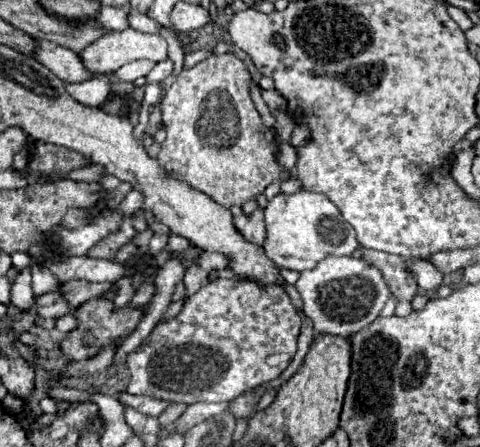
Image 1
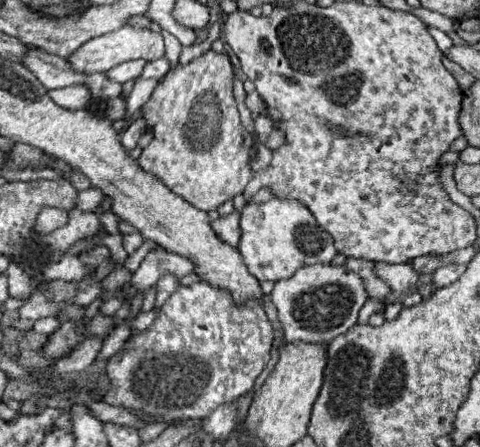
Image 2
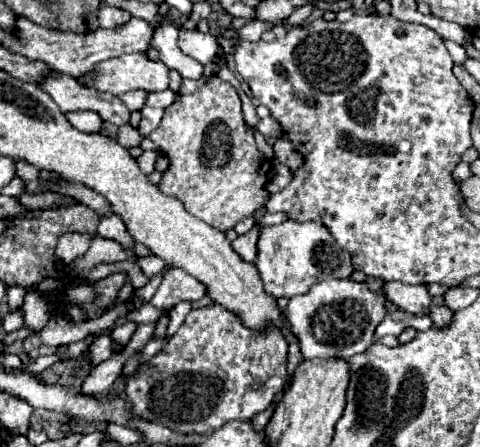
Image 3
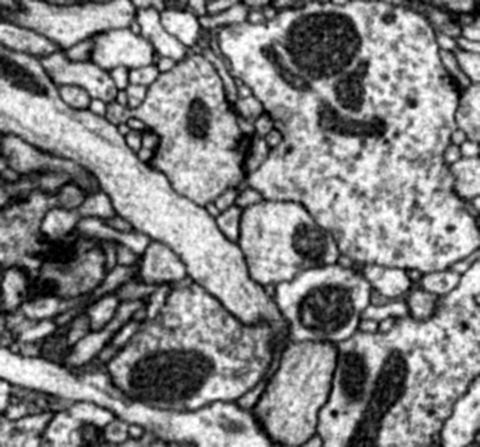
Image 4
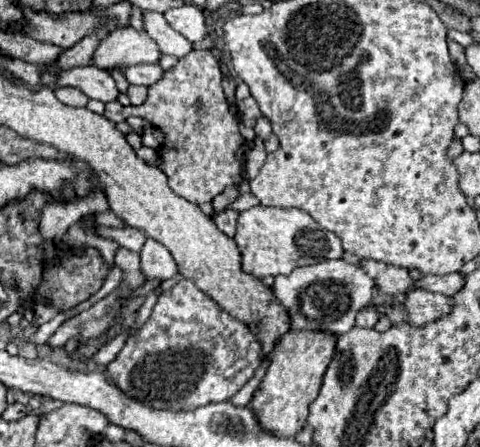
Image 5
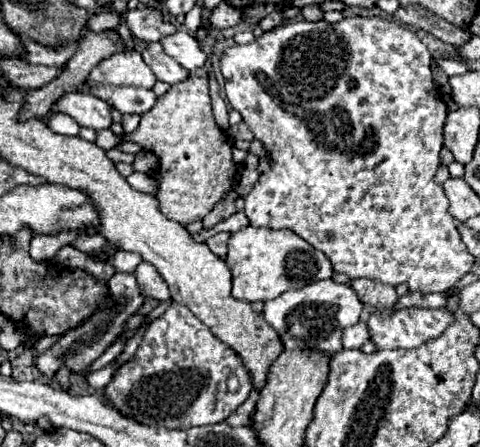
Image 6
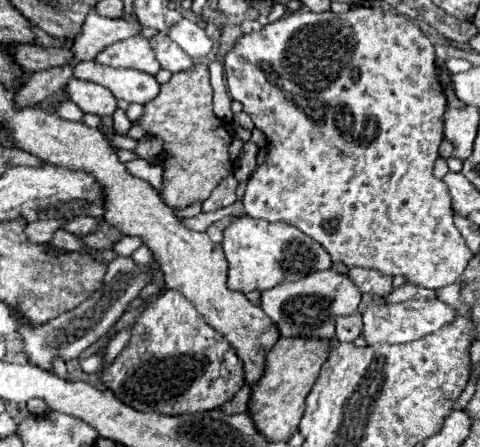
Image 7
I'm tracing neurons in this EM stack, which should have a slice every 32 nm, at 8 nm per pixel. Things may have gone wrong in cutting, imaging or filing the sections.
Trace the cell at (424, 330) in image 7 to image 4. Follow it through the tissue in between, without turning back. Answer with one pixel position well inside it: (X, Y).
(423, 305)

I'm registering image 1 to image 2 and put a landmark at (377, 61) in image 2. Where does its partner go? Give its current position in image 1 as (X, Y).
(401, 47)

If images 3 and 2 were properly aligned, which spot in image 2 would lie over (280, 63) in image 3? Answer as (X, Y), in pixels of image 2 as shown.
(265, 39)

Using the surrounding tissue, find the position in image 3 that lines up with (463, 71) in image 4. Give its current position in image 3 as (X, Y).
(477, 84)

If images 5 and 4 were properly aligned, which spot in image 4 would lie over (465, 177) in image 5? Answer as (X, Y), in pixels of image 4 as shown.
(464, 180)

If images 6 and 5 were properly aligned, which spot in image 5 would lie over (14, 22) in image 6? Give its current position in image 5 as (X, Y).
(25, 0)

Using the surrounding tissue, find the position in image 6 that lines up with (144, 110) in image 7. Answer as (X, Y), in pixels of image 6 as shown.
(142, 124)

